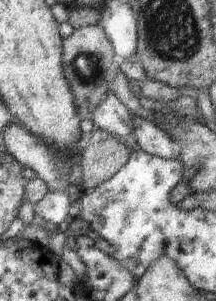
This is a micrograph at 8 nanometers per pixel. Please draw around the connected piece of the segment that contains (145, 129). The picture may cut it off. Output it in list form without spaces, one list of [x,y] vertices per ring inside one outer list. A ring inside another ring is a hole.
[[[133,114],[132,135],[139,148],[147,154],[179,160],[180,146],[165,131],[146,118]]]

